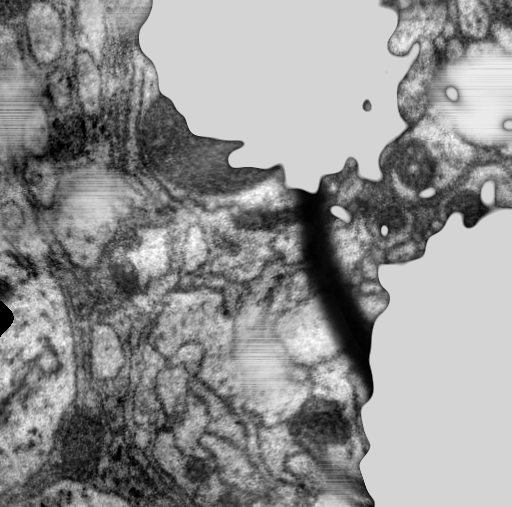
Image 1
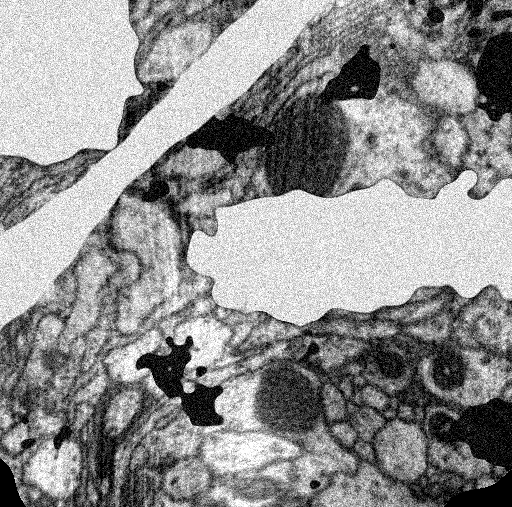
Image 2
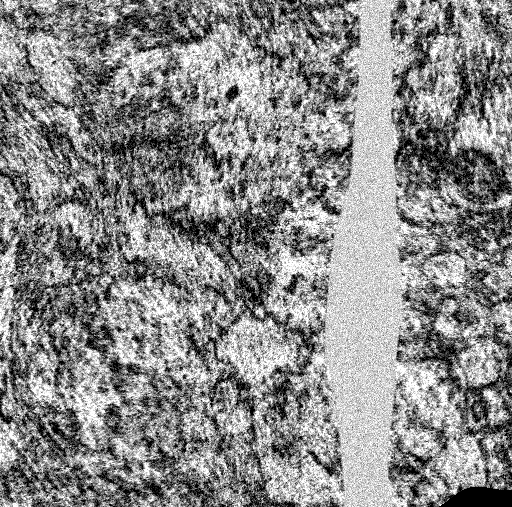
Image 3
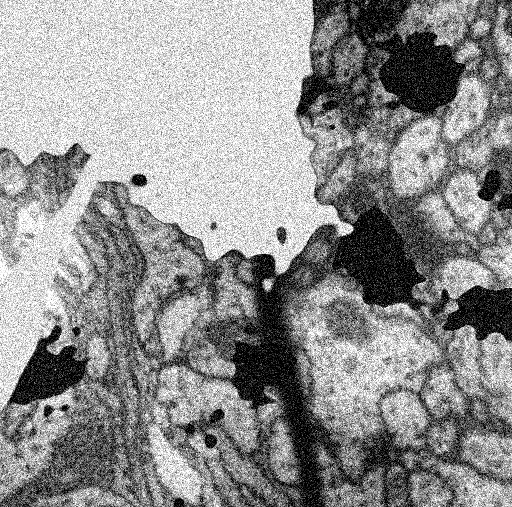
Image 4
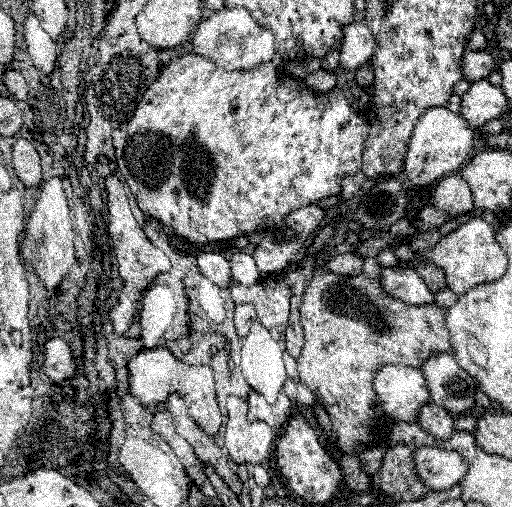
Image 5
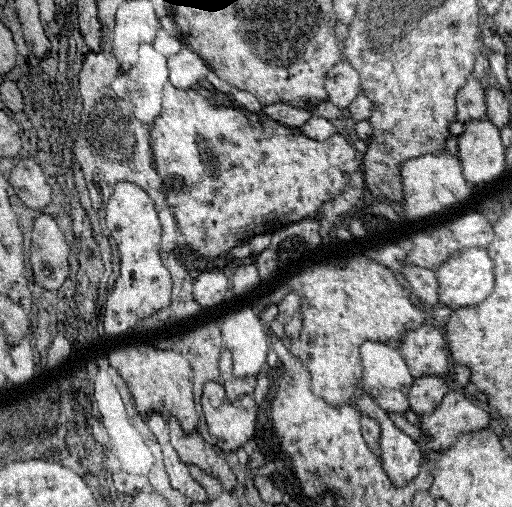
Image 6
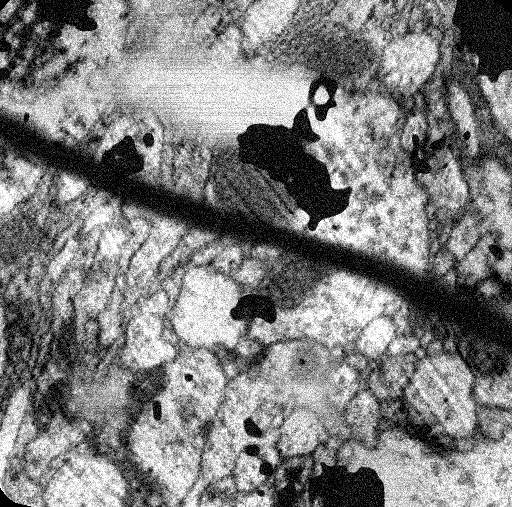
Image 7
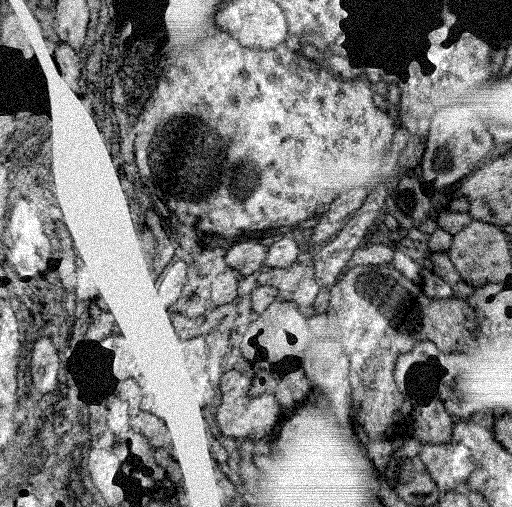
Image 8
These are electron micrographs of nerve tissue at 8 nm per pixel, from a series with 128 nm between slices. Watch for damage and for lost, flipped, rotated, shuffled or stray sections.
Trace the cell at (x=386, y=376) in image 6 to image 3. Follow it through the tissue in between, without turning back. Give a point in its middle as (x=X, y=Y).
(x=475, y=367)

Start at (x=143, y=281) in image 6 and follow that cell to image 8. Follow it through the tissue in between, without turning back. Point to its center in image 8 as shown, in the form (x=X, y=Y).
(x=156, y=244)

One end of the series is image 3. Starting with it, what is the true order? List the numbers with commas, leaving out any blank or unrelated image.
3, 7, 1, 2, 8, 5, 4, 6

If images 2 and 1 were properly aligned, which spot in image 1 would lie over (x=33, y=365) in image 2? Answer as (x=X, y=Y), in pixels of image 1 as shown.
(x=190, y=497)

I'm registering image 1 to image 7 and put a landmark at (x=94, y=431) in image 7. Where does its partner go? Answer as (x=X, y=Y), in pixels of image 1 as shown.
(x=300, y=481)

